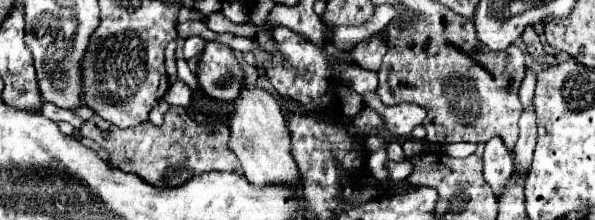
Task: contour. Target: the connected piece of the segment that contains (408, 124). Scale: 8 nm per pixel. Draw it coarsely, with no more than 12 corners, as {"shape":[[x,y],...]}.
{"shape":[[365,94],[385,122],[385,128],[399,138],[411,130],[426,116],[413,103],[385,106],[377,94]]}

